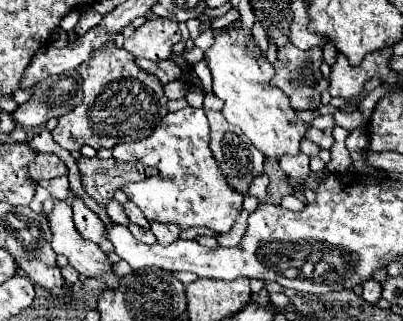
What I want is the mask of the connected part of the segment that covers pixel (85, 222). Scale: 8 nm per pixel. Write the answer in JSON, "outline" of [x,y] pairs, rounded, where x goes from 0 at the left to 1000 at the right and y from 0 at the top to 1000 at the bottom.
{"outline":[[[184,611],[184,623],[179,623],[179,654],[184,654],[184,698],[189,698],[194,723],[203,729],[203,741],[228,748],[228,754],[238,754],[238,760],[268,754],[268,748],[258,741],[253,685],[208,636],[203,617]]]}

